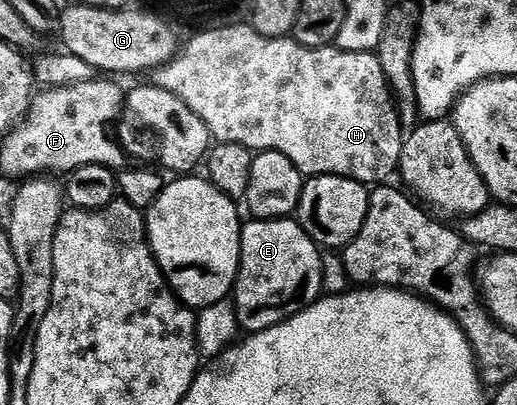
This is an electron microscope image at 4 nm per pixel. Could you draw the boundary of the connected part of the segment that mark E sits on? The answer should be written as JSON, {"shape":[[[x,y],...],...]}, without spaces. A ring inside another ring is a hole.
{"shape":[[[293,217],[247,221],[242,228],[242,259],[232,291],[232,305],[239,327],[246,332],[270,330],[311,302],[317,302],[323,293],[321,253],[318,243],[306,235],[302,225]]]}

